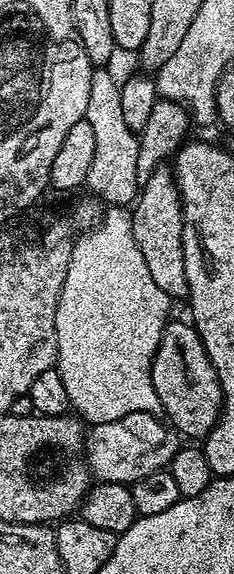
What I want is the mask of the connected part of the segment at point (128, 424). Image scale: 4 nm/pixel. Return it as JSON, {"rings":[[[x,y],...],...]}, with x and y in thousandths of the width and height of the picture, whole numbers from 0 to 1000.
{"rings":[[[581,716],[538,723],[530,730],[393,739],[363,760],[363,803],[402,836],[564,845],[594,838],[594,831],[628,831],[628,824],[718,815],[739,803],[739,793],[765,784],[752,763],[761,760],[726,749],[701,728],[675,726],[650,716]]]}

